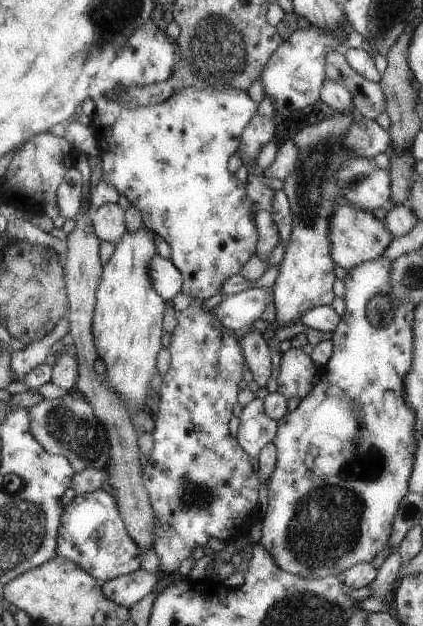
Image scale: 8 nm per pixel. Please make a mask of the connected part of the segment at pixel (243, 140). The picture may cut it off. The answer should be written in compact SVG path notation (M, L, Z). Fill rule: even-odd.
M255 113L250 124L239 135L238 155L242 165L247 169L247 175L263 175L263 169L255 165L255 155L261 145L265 145L273 138L273 116Z

